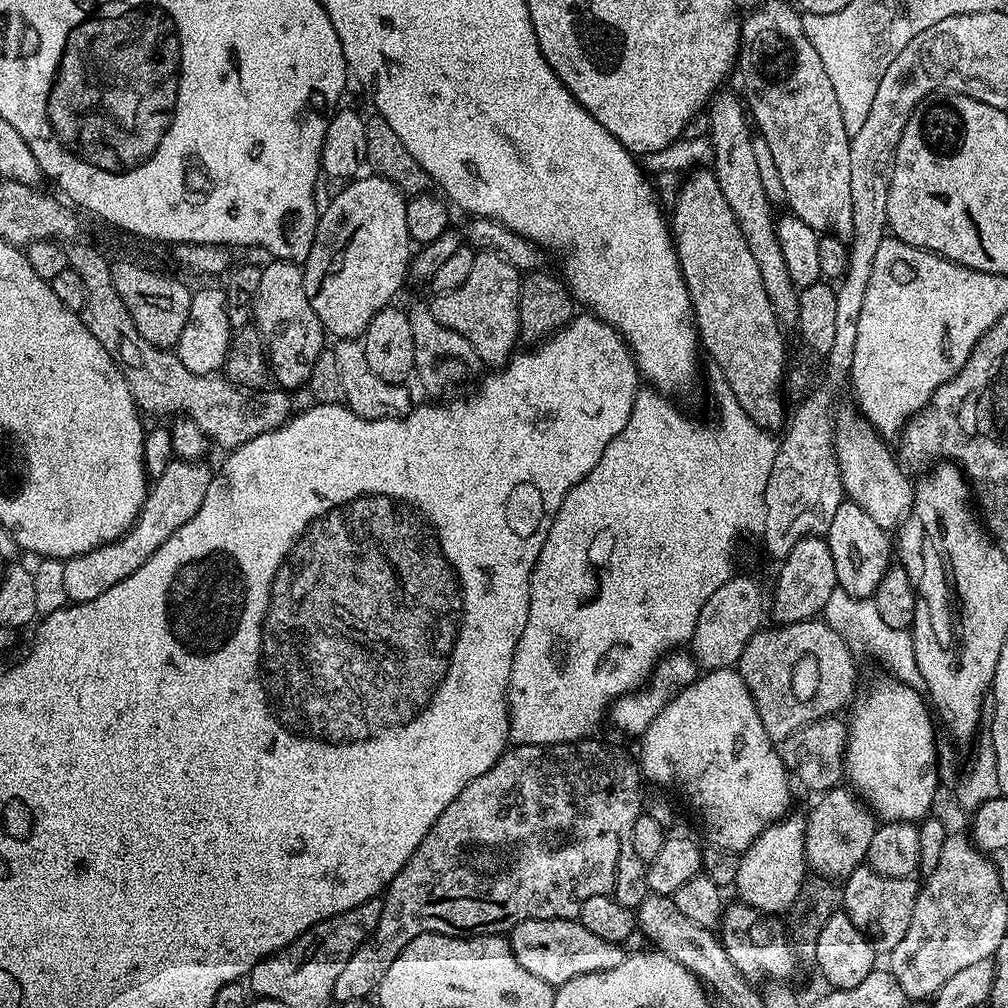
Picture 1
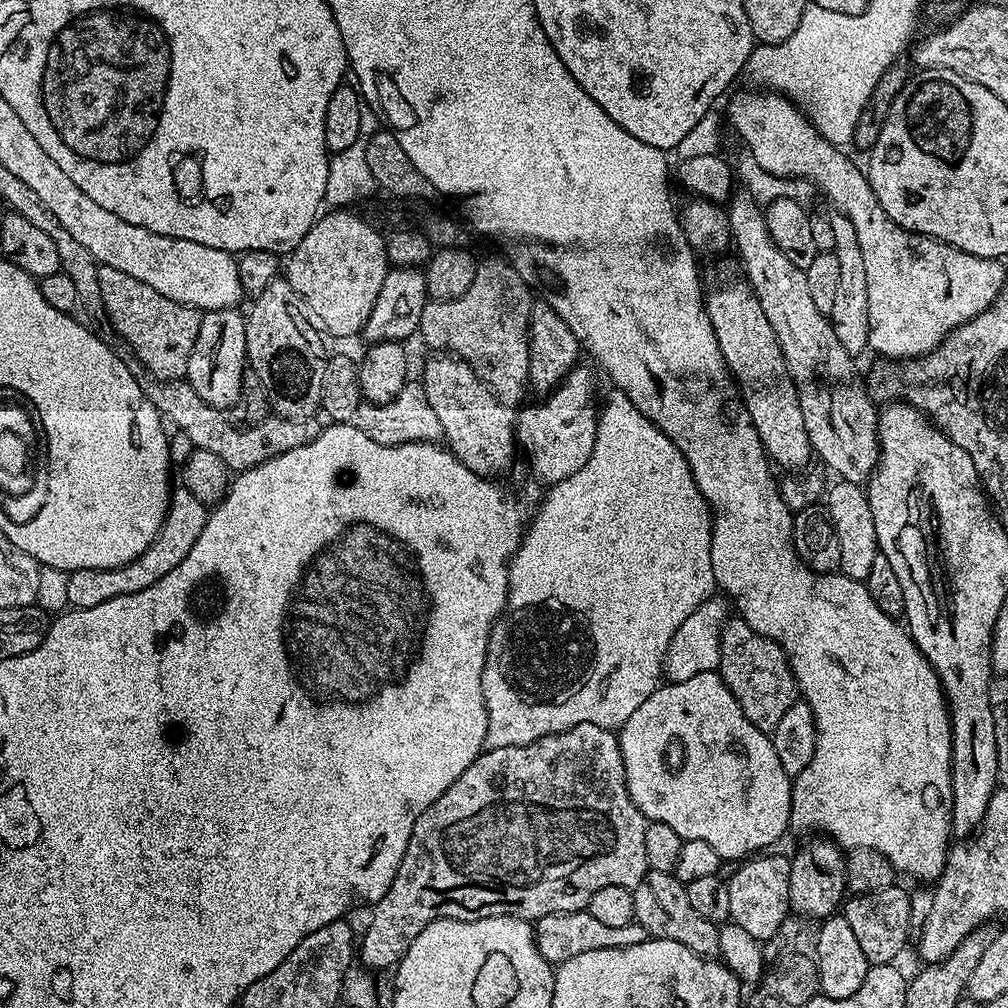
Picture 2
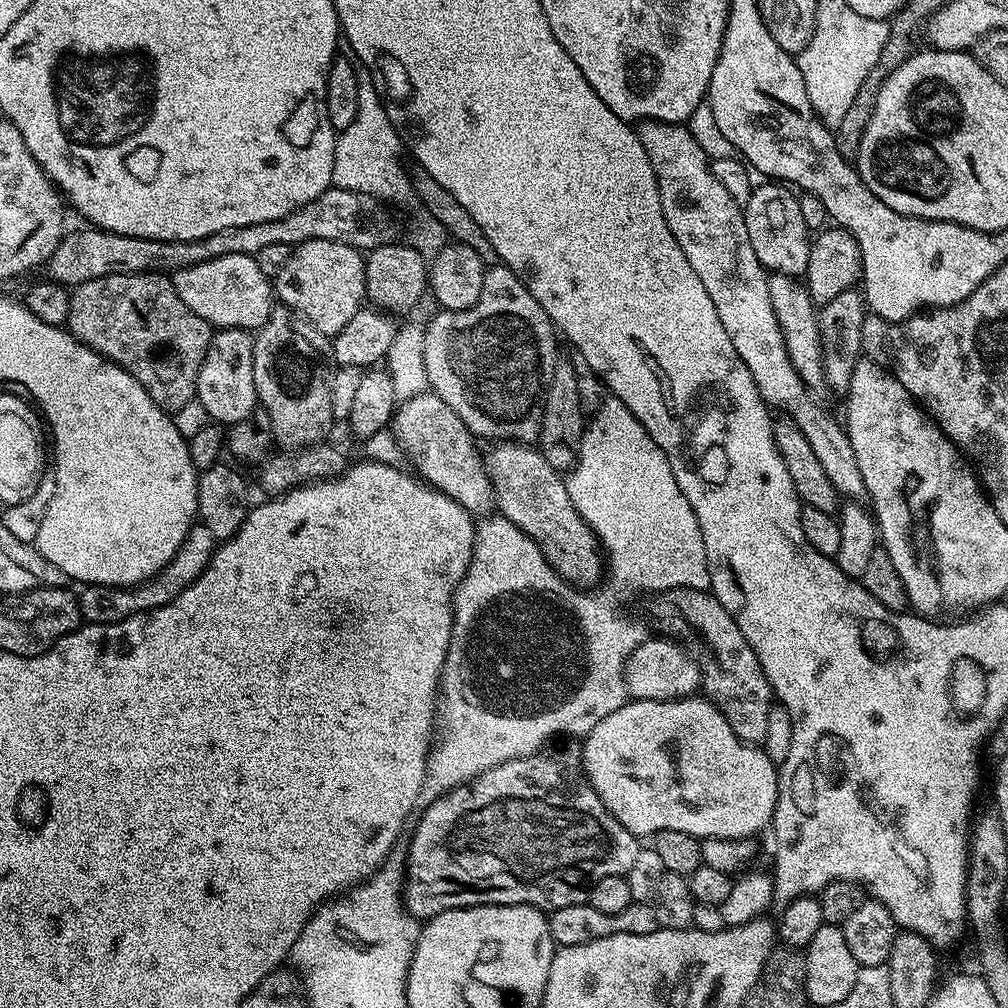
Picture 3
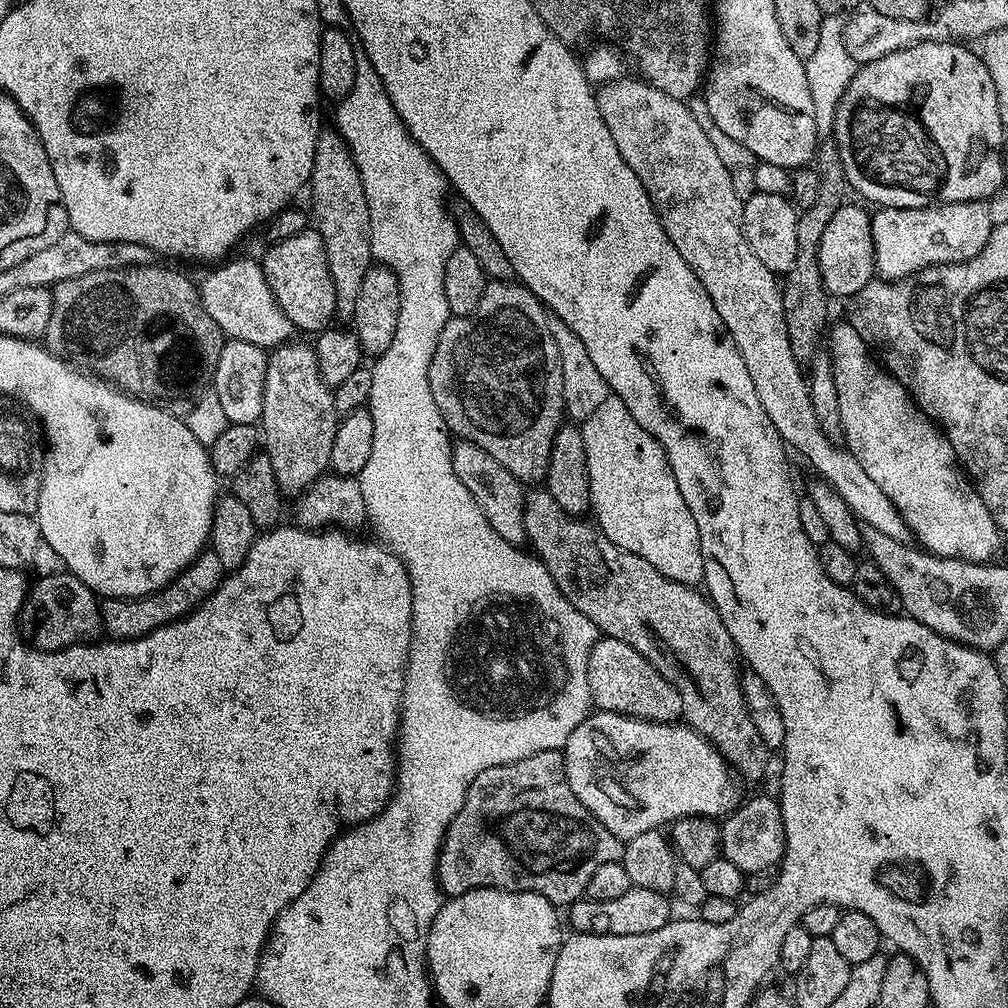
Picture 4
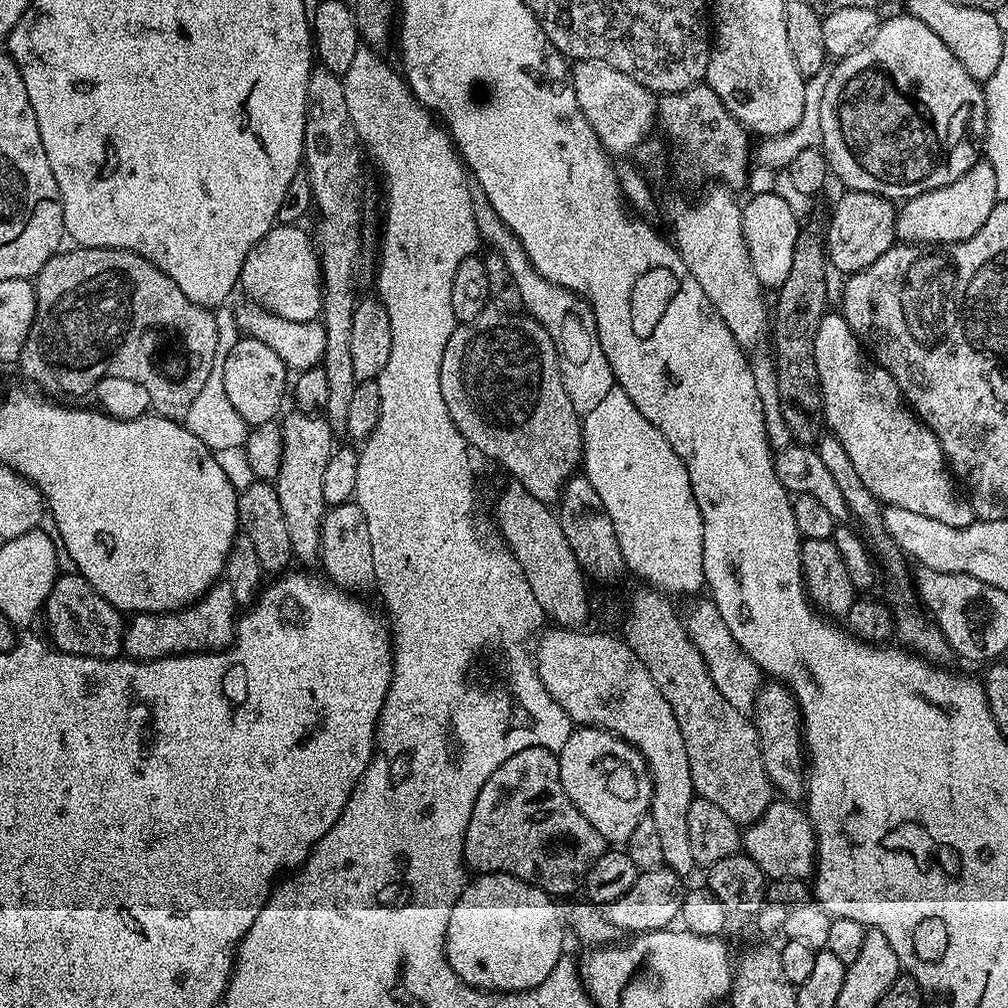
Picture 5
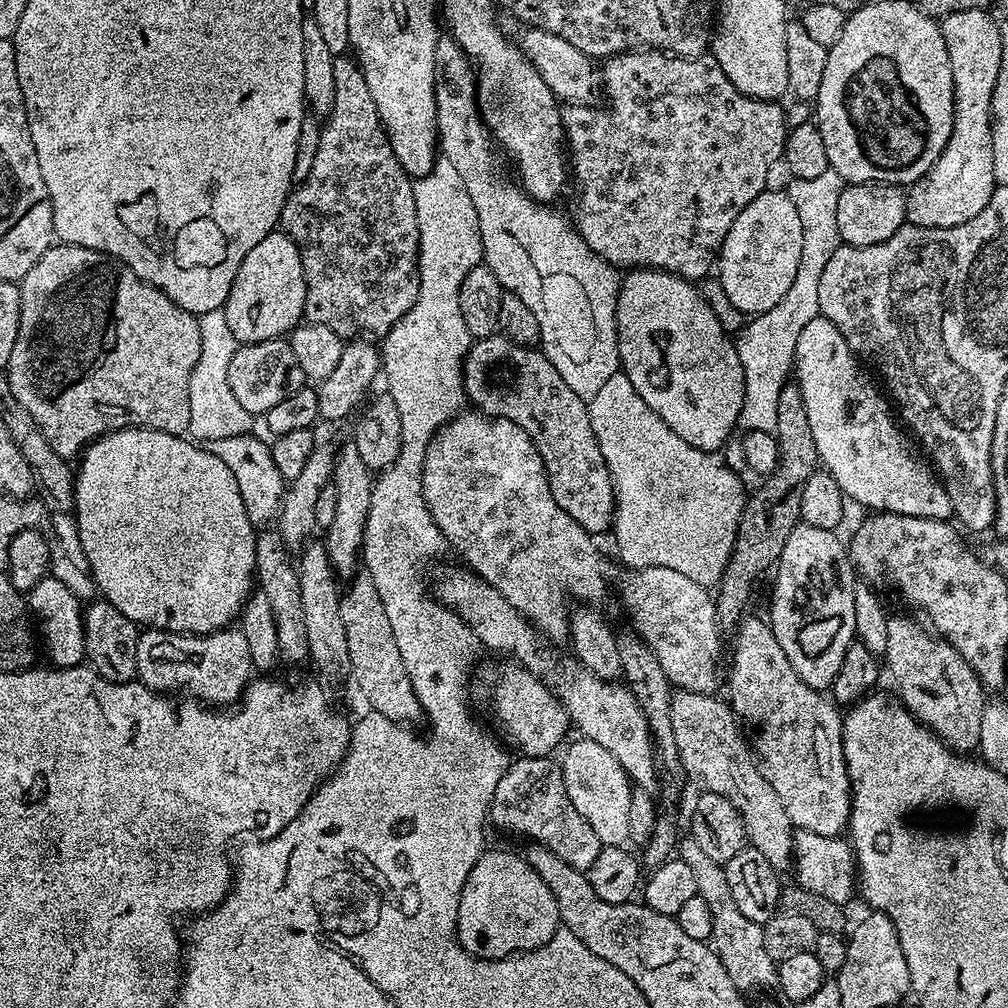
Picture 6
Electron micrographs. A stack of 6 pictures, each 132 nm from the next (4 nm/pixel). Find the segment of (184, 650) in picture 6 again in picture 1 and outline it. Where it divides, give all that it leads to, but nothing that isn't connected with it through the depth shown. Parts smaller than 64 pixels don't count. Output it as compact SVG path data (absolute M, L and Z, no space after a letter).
M173 459L161 476L151 481L144 505L126 532L109 544L63 561L63 585L67 599L81 604L99 598L105 590L110 590L110 586L118 586L122 578L130 578L130 574L134 574L134 570L138 570L138 566L142 566L142 562L146 562L150 554L154 554L154 550L158 550L158 546L174 534L174 530L186 526L186 522L198 514L214 475L213 469L208 469L206 465L195 460Z

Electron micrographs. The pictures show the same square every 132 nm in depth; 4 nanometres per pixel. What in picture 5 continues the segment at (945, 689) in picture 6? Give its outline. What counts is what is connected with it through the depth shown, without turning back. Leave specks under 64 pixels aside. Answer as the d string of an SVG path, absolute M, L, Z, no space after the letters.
M821 435L815 445L815 450L822 458L823 464L829 468L831 476L834 477L834 482L838 482L838 490L842 490L842 498L846 498L849 513L860 519L861 525L859 524L859 527L862 529L871 551L878 557L882 568L882 563L884 563L885 570L896 579L888 584L886 603L892 609L892 617L896 623L895 635L898 640L900 636L899 643L929 662L944 662L944 659L950 656L948 643L942 634L942 630L936 625L935 620L928 615L924 605L920 603L920 597L916 595L915 587L909 581L908 584L904 581L908 576L907 570L904 569L906 557L886 530L880 501L876 499L874 494L870 494L870 490L866 490L866 482L862 482L862 478L858 478L858 470L854 470L854 462L850 462L850 454L846 454L846 449L842 447L842 442L838 442L836 436Z

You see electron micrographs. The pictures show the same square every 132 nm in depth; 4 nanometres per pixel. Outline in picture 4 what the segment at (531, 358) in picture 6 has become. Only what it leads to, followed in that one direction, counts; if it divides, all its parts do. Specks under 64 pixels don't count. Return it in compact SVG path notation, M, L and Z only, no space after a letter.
M489 279L476 310L469 316L452 316L442 330L428 375L430 394L434 394L434 402L449 429L457 437L486 450L490 458L498 458L510 474L528 486L547 477L554 438L566 420L562 358L558 358L554 334L550 334L549 315L540 299L523 284Z

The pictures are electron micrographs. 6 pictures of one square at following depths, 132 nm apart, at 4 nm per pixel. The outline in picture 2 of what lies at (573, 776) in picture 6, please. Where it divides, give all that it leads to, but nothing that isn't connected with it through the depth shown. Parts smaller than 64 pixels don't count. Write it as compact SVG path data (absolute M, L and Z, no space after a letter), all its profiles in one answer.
M719 671L698 674L695 678L686 678L686 682L678 682L677 684L661 683L660 687L654 690L654 694L650 694L650 698L646 698L646 702L642 702L642 706L638 706L638 710L634 710L634 714L630 714L630 718L626 718L626 722L618 730L618 735L628 793L634 806L638 806L638 810L645 820L653 824L670 826L670 830L674 830L674 834L678 834L683 841L707 842L724 862L728 862L728 860L740 862L749 854L763 853L765 850L771 849L768 847L784 831L789 831L792 819L793 777L788 776L786 770L782 770L782 762L778 762L778 754L774 754L771 735L758 730L758 726L754 726L754 722L750 722L750 718L746 718L746 714L742 714L742 706L738 706L734 694L730 694L730 690L724 679L721 678Z

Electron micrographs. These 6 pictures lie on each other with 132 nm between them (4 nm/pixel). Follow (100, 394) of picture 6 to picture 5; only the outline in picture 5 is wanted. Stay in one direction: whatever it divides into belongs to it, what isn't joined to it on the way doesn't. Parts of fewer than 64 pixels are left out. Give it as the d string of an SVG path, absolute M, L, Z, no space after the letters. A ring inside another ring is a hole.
M72 246L72 249L70 249L70 250L69 250L69 252L67 252L67 250L61 250L61 251L59 251L59 252L57 252L57 253L56 253L56 255L54 255L54 256L52 256L52 257L51 257L51 258L49 258L49 260L48 260L48 261L46 261L46 263L45 263L45 264L44 264L44 265L42 265L42 266L41 266L41 267L40 267L40 271L39 271L39 272L37 272L37 273L36 273L36 275L35 275L35 277L34 277L34 283L35 283L35 285L36 285L36 317L35 317L35 318L34 318L34 322L33 322L33 323L32 323L32 325L31 325L31 326L30 326L30 334L29 334L29 335L28 335L28 341L27 341L27 342L26 342L26 346L22 346L22 354L21 354L21 355L20 355L20 359L19 359L19 361L18 361L18 368L21 368L21 370L22 370L22 371L24 371L24 376L25 376L25 378L26 378L26 379L28 379L28 380L33 380L33 382L32 382L32 381L28 381L28 382L31 382L31 383L32 383L32 384L33 384L33 385L35 385L35 387L36 387L36 388L37 388L37 389L39 389L39 391L40 391L40 392L41 392L41 393L43 393L43 395L44 395L44 396L45 396L45 397L48 397L48 398L51 398L51 399L52 399L52 400L53 400L53 401L56 401L56 402L71 402L71 403L72 403L72 404L73 404L73 405L76 405L76 406L99 406L99 407L100 407L100 408L101 408L101 409L103 409L103 411L104 411L104 412L105 412L105 413L108 413L108 414L109 414L109 415L111 415L111 416L114 416L114 417L116 417L116 419L117 419L117 420L133 420L133 418L134 418L134 417L136 417L136 416L142 416L142 415L145 415L145 413L147 413L147 412L148 412L148 411L149 411L149 409L151 409L151 411L152 411L152 412L153 412L153 413L155 413L155 415L157 415L157 416L165 416L165 417L166 417L166 419L167 419L167 420L175 420L175 421L177 421L177 422L180 422L180 421L183 421L183 420L184 420L184 419L185 419L185 416L186 416L186 414L187 414L187 411L188 411L188 410L190 410L190 408L191 408L191 403L192 403L192 402L194 402L194 398L196 398L196 397L197 397L197 395L198 395L198 392L199 392L199 390L201 390L201 388L202 388L202 384L203 384L203 383L204 383L204 382L206 382L206 378L208 378L208 377L209 377L209 375L210 375L210 370L211 370L211 367L212 367L212 366L214 366L214 358L215 358L215 351L216 351L216 350L218 350L218 327L217 327L217 326L216 326L216 325L215 325L215 318L214 318L214 316L213 316L213 313L212 313L212 312L211 312L211 311L209 311L209 309L207 309L207 308L204 308L204 307L203 307L203 306L201 306L201 304L195 304L195 303L194 303L194 302L190 302L190 298L186 298L186 294L182 294L182 290L178 290L178 286L174 286L174 282L173 282L173 281L172 281L172 279L170 279L170 278L169 278L169 277L168 277L168 276L167 276L167 275L166 275L166 274L162 274L162 270L158 270L158 266L154 266L154 265L153 265L153 264L152 264L152 263L151 263L151 262L149 262L149 261L148 261L148 260L147 260L147 259L146 259L146 258L142 258L142 257L141 257L141 256L139 256L139 255L138 255L138 254L134 254L134 253L133 253L133 252L131 252L131 251L130 251L130 250L122 250L122 249L121 249L121 248L81 248L81 247L79 247L79 246ZM164 326L170 326L170 327L171 327L171 328L172 328L172 329L173 329L173 330L174 330L174 331L175 331L175 332L176 332L176 333L177 333L177 334L178 334L178 336L179 336L179 338L180 338L180 340L181 340L181 342L182 342L182 344L179 344L179 342L178 342L178 341L176 341L176 334L175 334L175 332L174 332L174 331L172 331L172 330L160 330L160 329L162 329L162 328L163 328L163 327L164 327ZM167 344L168 344L168 358L167 358L167 360L166 360L166 366L167 366L167 368L168 368L168 369L170 369L170 370L173 370L173 372L174 372L174 374L175 374L175 376L176 376L176 377L178 377L178 378L181 378L181 380L171 380L171 378L170 378L170 377L168 377L168 376L164 376L164 377L160 377L160 376L159 376L159 374L158 374L158 373L156 373L156 355L158 355L158 354L159 354L159 353L160 353L160 352L161 352L161 350L162 350L162 348L164 348L164 347L166 347L166 346L167 346ZM110 346L118 346L118 348L116 348L116 352L114 352L114 357L112 357L112 356L106 356L106 353L107 353L107 348L110 348ZM112 360L114 360L114 362L120 362L120 364L114 364L114 366L110 366L110 370L106 370L106 374L102 374L102 378L106 378L106 380L98 380L98 382L94 382L94 384L90 384L90 386L84 386L84 387L82 387L82 388L77 388L77 387L72 387L72 384L75 384L75 382L77 382L77 380L78 380L78 379L79 379L79 367L80 367L80 365L82 365L82 364L83 364L83 363L89 363L89 364L90 364L90 365L94 365L94 364L95 364L95 363L99 363L99 362L102 362L102 361L106 361L106 363L107 363L107 364L112 364Z

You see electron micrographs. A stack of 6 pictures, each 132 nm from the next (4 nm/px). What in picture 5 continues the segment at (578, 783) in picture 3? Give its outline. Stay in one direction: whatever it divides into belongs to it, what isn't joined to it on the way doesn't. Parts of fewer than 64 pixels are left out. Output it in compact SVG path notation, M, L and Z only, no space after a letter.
M527 748L514 754L514 758L506 758L506 762L486 778L486 786L482 786L474 802L470 826L466 826L463 861L471 871L473 868L473 873L505 872L541 888L553 898L561 898L583 885L590 866L598 862L604 851L606 841L602 834L582 818L562 786L559 755L545 748Z

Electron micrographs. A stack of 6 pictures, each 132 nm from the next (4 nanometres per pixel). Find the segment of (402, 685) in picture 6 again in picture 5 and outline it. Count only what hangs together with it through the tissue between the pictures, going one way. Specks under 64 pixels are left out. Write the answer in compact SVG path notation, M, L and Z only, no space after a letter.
M333 504L325 511L320 531L319 561L324 564L323 575L349 594L364 594L360 592L376 584L374 546L370 546L370 526L366 526L366 514L362 514L359 504Z

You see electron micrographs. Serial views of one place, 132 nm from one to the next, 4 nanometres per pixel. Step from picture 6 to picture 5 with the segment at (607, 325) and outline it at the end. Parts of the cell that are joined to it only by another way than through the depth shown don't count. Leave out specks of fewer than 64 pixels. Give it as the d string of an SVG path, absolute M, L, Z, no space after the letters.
M478 186L472 189L472 205L481 241L489 244L487 247L491 251L500 252L502 258L506 258L506 266L510 266L510 274L514 274L514 282L518 286L523 311L533 316L554 342L560 359L562 382L566 386L566 394L570 394L570 402L574 402L574 410L581 414L594 410L594 406L610 394L614 381L610 362L606 362L606 354L602 354L602 342L598 342L598 326L591 306L577 292L542 278L542 274L534 270L518 238L504 225L502 218L498 218L494 206L490 206L486 194Z

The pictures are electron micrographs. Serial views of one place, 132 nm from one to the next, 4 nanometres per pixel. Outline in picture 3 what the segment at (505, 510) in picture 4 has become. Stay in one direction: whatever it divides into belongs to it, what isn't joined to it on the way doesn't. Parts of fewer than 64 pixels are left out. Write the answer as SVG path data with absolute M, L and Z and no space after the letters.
M425 390L422 394L403 401L392 418L390 431L395 436L401 453L412 459L413 466L421 472L419 475L433 488L454 498L454 502L472 513L473 517L480 518L493 511L492 487L484 469L481 449L476 449L477 437L473 436L462 418L458 418L458 414L454 414L454 410L450 410L450 406L446 406L446 402L442 402L442 398L438 398L435 392Z

